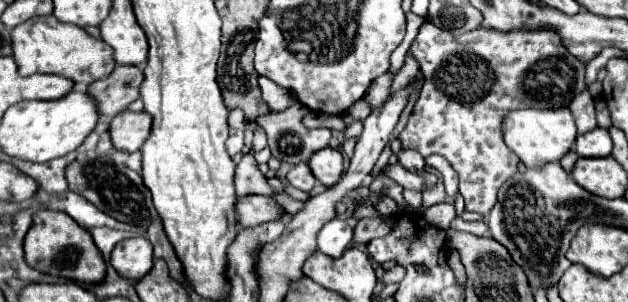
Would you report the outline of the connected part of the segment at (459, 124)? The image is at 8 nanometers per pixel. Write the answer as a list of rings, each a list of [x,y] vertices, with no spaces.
[[[424,23],[420,27],[420,33],[418,37],[414,39],[414,43],[410,45],[408,53],[418,61],[420,65],[420,75],[424,77],[424,87],[420,91],[420,97],[414,105],[414,111],[408,119],[408,125],[406,129],[398,135],[400,143],[402,143],[402,149],[414,149],[418,151],[422,157],[428,157],[428,155],[442,155],[444,159],[448,159],[448,163],[452,165],[452,169],[458,173],[460,177],[460,195],[464,197],[464,203],[466,203],[466,211],[476,211],[480,215],[488,215],[492,211],[492,207],[496,205],[498,201],[498,189],[512,177],[512,173],[516,173],[516,167],[518,167],[518,157],[504,145],[502,141],[502,121],[504,117],[514,111],[514,109],[526,109],[526,107],[532,107],[532,109],[558,109],[558,107],[568,107],[570,101],[574,99],[574,95],[582,93],[586,89],[586,69],[584,69],[584,63],[580,59],[576,59],[572,53],[566,51],[566,47],[562,45],[560,37],[552,31],[536,31],[536,33],[526,33],[526,31],[512,31],[512,33],[500,33],[500,31],[494,31],[494,29],[476,29],[476,31],[470,31],[466,35],[452,35],[448,31],[442,31],[438,29],[436,25],[432,23]]]

